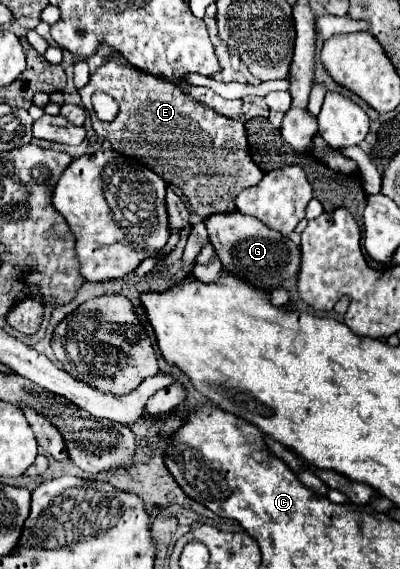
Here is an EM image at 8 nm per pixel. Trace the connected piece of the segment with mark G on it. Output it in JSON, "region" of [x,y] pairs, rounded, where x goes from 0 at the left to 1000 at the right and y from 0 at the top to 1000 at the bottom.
{"region":[[[600,371],[525,378],[515,388],[525,427],[535,431],[560,473],[605,483],[610,490],[640,497],[645,504],[690,508],[715,490],[745,480],[750,469],[750,438],[710,413],[650,392],[640,381],[605,378]]]}

